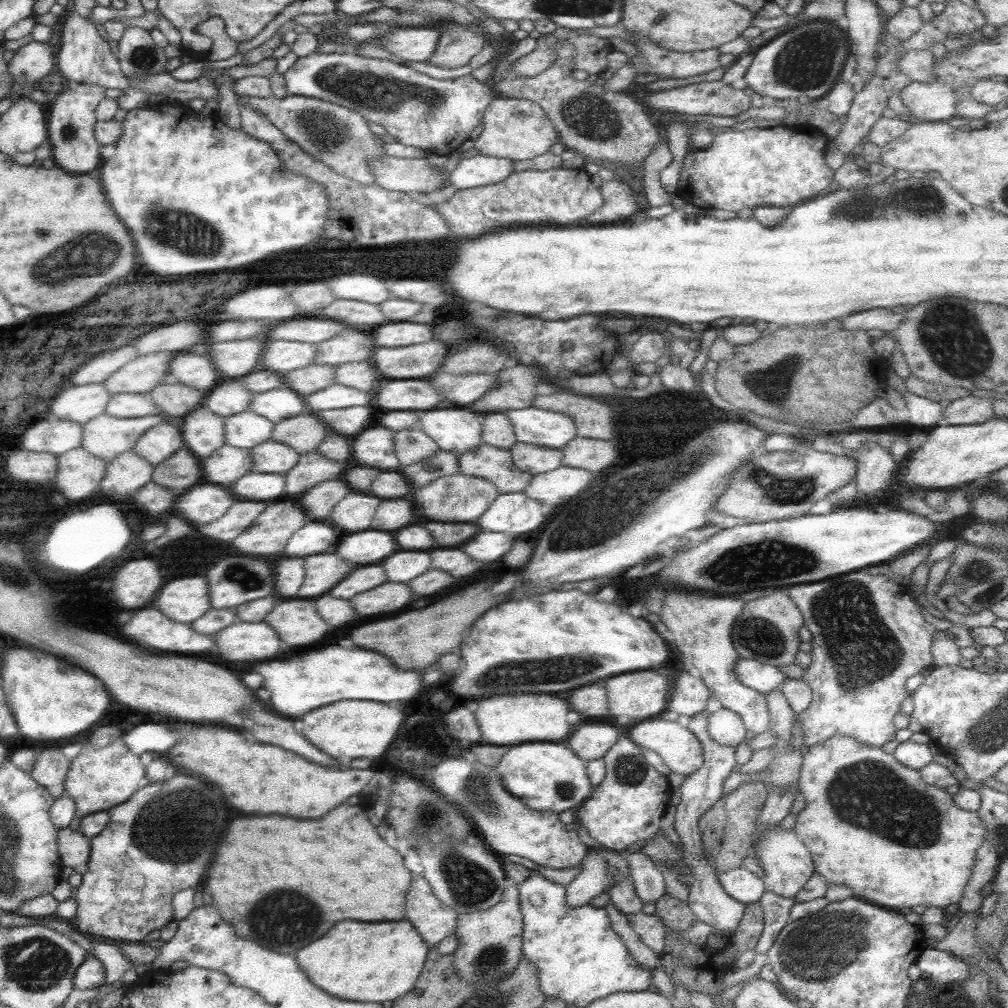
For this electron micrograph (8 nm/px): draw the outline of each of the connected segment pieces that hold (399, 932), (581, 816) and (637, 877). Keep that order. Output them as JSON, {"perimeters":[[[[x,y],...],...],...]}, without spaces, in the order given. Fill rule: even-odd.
{"perimeters":[[[[404,918],[399,922],[337,922],[325,936],[295,954],[298,967],[326,994],[350,1002],[393,1002],[411,990],[429,946]]],[[[627,736],[617,738],[615,744],[600,759],[605,765],[605,776],[592,788],[591,794],[573,809],[574,822],[583,826],[589,838],[601,845],[603,850],[607,848],[612,851],[625,850],[629,844],[651,838],[656,834],[659,820],[669,805],[671,789],[667,784],[666,776],[645,763],[641,750]]],[[[639,851],[626,854],[629,878],[632,888],[642,905],[654,904],[661,896],[666,895],[663,876],[650,862],[647,854]]]]}

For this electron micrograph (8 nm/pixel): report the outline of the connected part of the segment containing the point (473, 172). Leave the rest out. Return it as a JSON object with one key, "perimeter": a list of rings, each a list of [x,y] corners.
{"perimeter":[[[476,154],[457,161],[447,177],[451,190],[466,190],[498,184],[513,172],[513,163],[504,158]]]}

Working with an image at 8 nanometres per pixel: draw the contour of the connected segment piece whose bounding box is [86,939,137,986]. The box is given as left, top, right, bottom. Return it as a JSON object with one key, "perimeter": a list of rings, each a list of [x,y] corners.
{"perimeter":[[[92,939],[91,943],[93,947],[86,953],[101,962],[106,974],[106,978],[101,981],[101,986],[103,986],[103,984],[111,984],[112,982],[115,982],[115,980],[119,980],[119,977],[129,969],[135,970],[137,964],[129,962],[129,960],[125,958],[125,954],[121,954],[121,952],[119,952],[117,943],[114,945],[107,945]]]}

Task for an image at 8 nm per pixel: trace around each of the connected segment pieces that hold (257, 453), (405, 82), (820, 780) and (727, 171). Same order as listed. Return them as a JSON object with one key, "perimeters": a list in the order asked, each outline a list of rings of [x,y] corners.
{"perimeters":[[[[271,440],[249,449],[252,458],[251,472],[284,475],[297,463],[297,452],[291,447]]],[[[313,51],[307,56],[297,57],[282,77],[285,96],[307,96],[307,98],[319,98],[323,102],[335,103],[337,106],[347,106],[349,110],[355,110],[369,123],[379,124],[395,142],[439,156],[452,153],[462,142],[469,140],[469,134],[475,130],[479,122],[482,122],[485,106],[496,97],[488,82],[479,82],[470,74],[454,79],[435,79],[401,63],[362,57],[351,52]]],[[[835,734],[831,738],[825,738],[823,742],[819,742],[815,746],[809,746],[808,751],[802,754],[802,757],[803,762],[799,766],[796,784],[799,787],[799,796],[800,799],[803,799],[804,807],[796,814],[793,831],[795,831],[799,841],[805,845],[805,849],[809,851],[815,874],[819,874],[819,877],[823,878],[828,886],[847,886],[847,888],[853,890],[854,898],[872,905],[882,906],[885,909],[889,908],[889,910],[895,910],[895,908],[909,910],[915,906],[945,910],[950,904],[958,903],[972,874],[975,851],[979,848],[979,845],[983,845],[985,839],[989,839],[985,838],[987,834],[983,824],[977,818],[976,812],[961,810],[961,808],[955,806],[952,795],[944,789],[927,785],[919,778],[918,771],[899,764],[891,753],[886,753],[880,746],[859,744],[849,736]]],[[[783,125],[747,130],[721,129],[706,148],[683,155],[675,194],[697,208],[737,212],[743,208],[794,207],[833,188],[833,170],[823,160],[829,138],[810,125]]]]}

